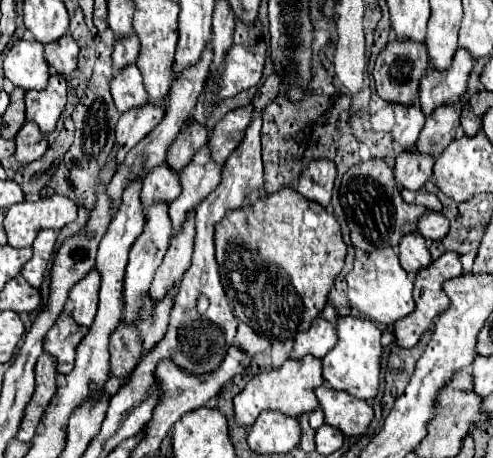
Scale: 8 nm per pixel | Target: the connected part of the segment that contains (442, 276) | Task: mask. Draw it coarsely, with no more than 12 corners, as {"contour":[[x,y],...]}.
{"contour":[[446,252],[416,274],[416,310],[392,328],[400,348],[416,346],[448,300],[442,284],[462,274]]}

